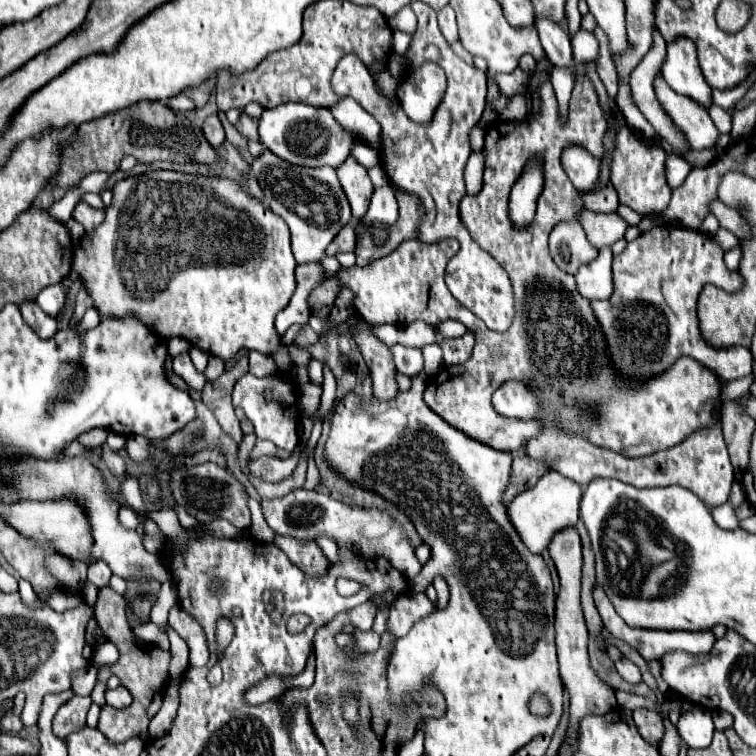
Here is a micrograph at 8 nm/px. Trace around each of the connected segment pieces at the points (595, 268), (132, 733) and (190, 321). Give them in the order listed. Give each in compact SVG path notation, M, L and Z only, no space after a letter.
M609 247L599 251L599 257L589 265L583 265L575 273L577 293L589 301L593 299L609 299L613 293L612 273L613 253Z
M101 587L99 589L99 597L95 603L95 617L99 627L103 629L103 633L107 635L109 641L113 641L119 649L119 659L117 663L113 663L111 667L107 667L113 675L117 675L121 679L121 685L131 693L133 703L123 709L123 711L115 711L115 709L101 709L101 717L99 717L99 725L97 729L109 737L111 741L127 741L131 737L141 737L147 739L149 737L149 721L155 717L155 713L161 707L161 699L163 699L163 691L167 687L169 681L169 661L171 661L171 653L163 651L159 647L147 645L141 639L137 639L129 627L127 621L127 603L123 599L123 595L115 593L109 587Z
M149 171L143 175L127 177L123 181L117 181L113 185L113 203L105 211L105 221L93 231L93 237L85 235L83 243L75 249L75 259L73 259L73 271L81 277L85 289L95 301L95 309L109 317L129 317L133 315L139 319L143 325L153 329L159 337L183 337L191 345L197 345L201 351L219 357L223 361L229 361L237 355L239 349L255 349L259 353L271 355L277 359L279 365L279 375L284 380L291 379L291 359L285 347L281 347L281 337L275 331L275 315L285 309L289 303L289 297L293 297L293 269L297 267L295 257L291 253L291 237L289 237L289 227L287 223L275 215L269 205L263 201L251 197L241 189L239 183L233 179L225 177L205 177L205 175L189 175L189 173L179 173L179 171Z

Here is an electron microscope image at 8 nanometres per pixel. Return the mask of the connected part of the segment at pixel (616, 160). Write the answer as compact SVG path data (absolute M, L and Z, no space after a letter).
M627 125L619 127L615 135L615 147L611 151L611 167L609 167L609 177L611 183L615 185L619 203L635 209L645 217L663 213L671 197L671 187L665 179L665 159L667 155L661 145L647 145Z

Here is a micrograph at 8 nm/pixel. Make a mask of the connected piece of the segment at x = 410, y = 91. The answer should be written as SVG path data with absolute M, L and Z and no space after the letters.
M427 61L425 65L413 69L409 77L397 87L397 97L411 121L429 123L445 95L445 89L445 71L437 63Z

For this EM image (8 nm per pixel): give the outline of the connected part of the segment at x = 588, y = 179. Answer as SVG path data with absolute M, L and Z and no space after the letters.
M573 145L573 149L565 149L561 163L575 189L579 189L581 193L589 193L597 187L599 161L595 157L589 157L585 149L577 149L577 145Z

